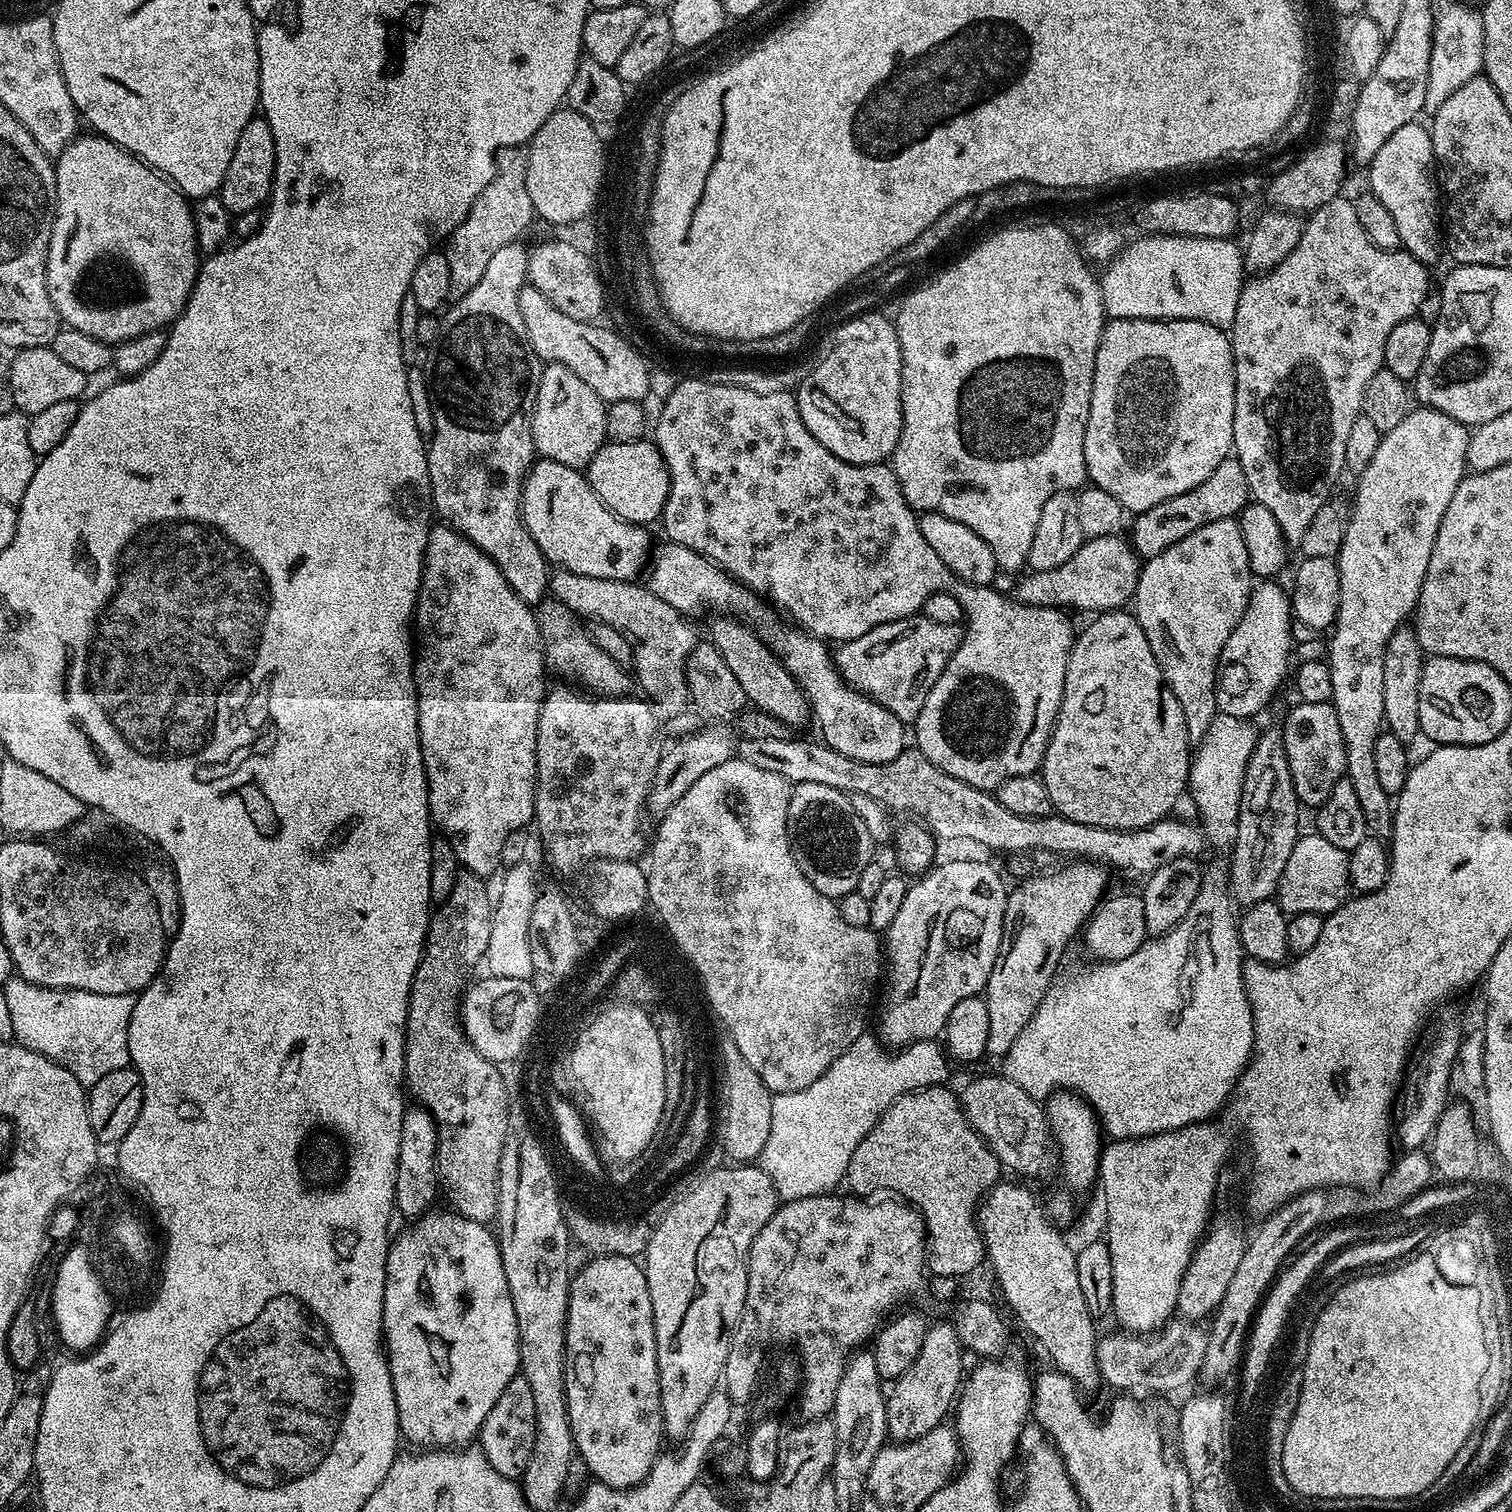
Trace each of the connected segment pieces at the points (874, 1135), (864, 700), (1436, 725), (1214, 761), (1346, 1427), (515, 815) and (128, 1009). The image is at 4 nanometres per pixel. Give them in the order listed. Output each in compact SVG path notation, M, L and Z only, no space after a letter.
M948 1086L934 1087L926 1089L918 1089L917 1092L906 1093L902 1097L898 1097L894 1103L883 1112L878 1118L878 1122L870 1130L870 1134L866 1134L866 1138L862 1138L862 1142L858 1142L858 1150L854 1150L853 1156L850 1158L850 1166L846 1177L846 1184L857 1197L871 1197L871 1192L880 1192L885 1188L885 1193L895 1194L897 1197L903 1198L907 1203L915 1206L920 1215L924 1218L924 1226L926 1229L926 1268L929 1273L934 1274L933 1277L955 1276L963 1278L968 1276L981 1263L986 1260L984 1251L984 1240L980 1237L980 1226L976 1223L976 1210L980 1206L981 1200L988 1195L988 1191L997 1184L1001 1179L1002 1165L1000 1159L988 1149L988 1144L983 1138L976 1133L974 1126L966 1118L964 1106L959 1095L956 1096L951 1092Z
M772 624L768 629L763 629L762 635L767 640L772 653L780 659L786 666L786 670L799 682L800 688L808 700L811 719L814 724L816 720L817 726L820 727L821 734L819 733L819 735L822 737L823 743L838 750L838 754L846 754L846 758L854 758L858 762L885 764L898 758L898 754L906 747L906 741L904 741L905 721L890 714L890 710L886 710L869 696L862 695L857 688L851 688L850 685L845 684L843 678L840 677L840 672L836 669L836 662L829 645L819 636L809 636L807 632L795 626L787 627L783 628L780 624Z
M1441 656L1427 657L1424 669L1422 670L1422 682L1418 690L1418 718L1420 719L1420 731L1426 737L1436 740L1437 745L1443 746L1445 744L1485 744L1490 742L1493 736L1502 734L1504 727L1510 723L1510 716L1508 716L1508 692L1510 686L1505 680L1501 680L1500 673L1494 672L1488 664L1474 664L1471 662L1462 662L1458 658L1442 658Z
M1218 714L1210 722L1200 744L1195 745L1188 765L1187 795L1192 795L1192 804L1200 815L1199 823L1209 841L1216 844L1231 845L1236 838L1238 810L1242 802L1242 782L1246 778L1246 766L1254 746L1258 728L1251 719L1243 716L1225 716Z
M1418 1256L1415 1264L1409 1264L1407 1268L1402 1268L1400 1272L1393 1273L1392 1276L1376 1277L1375 1280L1363 1280L1361 1276L1349 1281L1329 1298L1328 1304L1321 1311L1317 1318L1313 1332L1310 1334L1309 1353L1306 1355L1305 1364L1299 1369L1302 1378L1302 1386L1298 1394L1298 1410L1294 1410L1292 1421L1290 1422L1290 1430L1286 1430L1286 1442L1282 1446L1282 1470L1286 1482L1290 1482L1293 1493L1298 1497L1309 1496L1312 1500L1333 1500L1339 1502L1342 1500L1365 1500L1366 1498L1374 1498L1375 1500L1386 1501L1390 1498L1418 1498L1431 1485L1438 1481L1439 1476L1444 1474L1450 1462L1453 1462L1454 1456L1458 1454L1458 1450L1462 1450L1464 1444L1473 1439L1474 1433L1471 1431L1472 1419L1476 1415L1476 1385L1480 1380L1481 1372L1484 1371L1485 1357L1484 1346L1481 1340L1480 1320L1477 1319L1477 1294L1469 1291L1468 1288L1452 1288L1449 1284L1444 1284L1439 1273L1436 1273L1432 1263L1429 1260L1421 1259Z
M437 523L428 535L424 569L420 579L420 593L416 599L414 613L414 640L416 673L416 701L418 702L418 730L420 745L424 759L424 773L428 779L428 815L433 825L454 846L454 854L458 854L461 869L473 872L475 876L488 878L495 868L501 867L502 846L506 836L520 829L527 829L533 823L536 814L536 735L538 734L538 716L544 701L546 683L546 657L544 655L544 639L540 633L540 621L533 605L522 602L518 594L506 582L502 570L474 542L470 542L447 524Z
M19 978L7 980L2 989L13 1022L15 1043L34 1050L50 1058L58 1066L70 1070L70 1074L74 1074L74 1078L78 1078L80 1084L85 1086L97 1084L101 1078L106 1078L106 1074L114 1074L114 1070L129 1067L128 1027L130 1014L136 1005L135 995L94 994L73 988L43 988Z

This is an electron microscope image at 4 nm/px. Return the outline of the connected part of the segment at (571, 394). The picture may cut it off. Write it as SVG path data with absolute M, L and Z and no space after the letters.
M548 364L540 373L538 398L532 411L532 437L537 453L545 460L562 462L562 466L587 469L594 454L606 443L605 407L605 401L574 370L561 364Z

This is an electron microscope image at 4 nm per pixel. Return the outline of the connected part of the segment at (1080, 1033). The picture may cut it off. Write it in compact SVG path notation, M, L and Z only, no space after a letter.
M1205 879L1204 885L1200 888L1198 898L1194 898L1194 906L1186 910L1186 918L1178 922L1164 936L1157 936L1149 939L1130 958L1121 960L1106 960L1093 963L1093 968L1084 968L1081 972L1072 972L1068 977L1057 979L1052 987L1042 998L1034 1018L1026 1022L1026 1030L1014 1038L1014 1046L1002 1057L1002 1075L1010 1078L1026 1094L1037 1098L1047 1098L1054 1092L1067 1090L1083 1096L1089 1104L1102 1125L1105 1133L1109 1132L1112 1140L1137 1140L1140 1136L1153 1136L1159 1132L1169 1132L1185 1128L1187 1124L1203 1124L1211 1121L1212 1116L1221 1111L1227 1105L1232 1091L1240 1081L1240 1075L1248 1067L1252 1058L1252 1039L1254 1038L1254 1022L1250 1002L1246 998L1244 979L1242 978L1242 966L1246 959L1244 949L1240 946L1240 930L1238 927L1238 916L1232 913L1233 897L1226 887L1223 879Z

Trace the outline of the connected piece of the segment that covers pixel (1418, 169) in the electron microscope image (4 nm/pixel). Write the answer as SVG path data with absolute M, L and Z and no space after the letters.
M1420 122L1402 126L1402 130L1390 134L1386 146L1374 154L1366 172L1368 184L1372 187L1369 188L1371 195L1376 196L1378 202L1382 202L1382 206L1386 206L1386 210L1390 210L1390 215L1394 217L1403 251L1409 252L1424 264L1435 266L1440 260L1440 252L1442 256L1442 196L1438 191L1438 165L1432 149L1431 131L1425 125L1423 128Z

